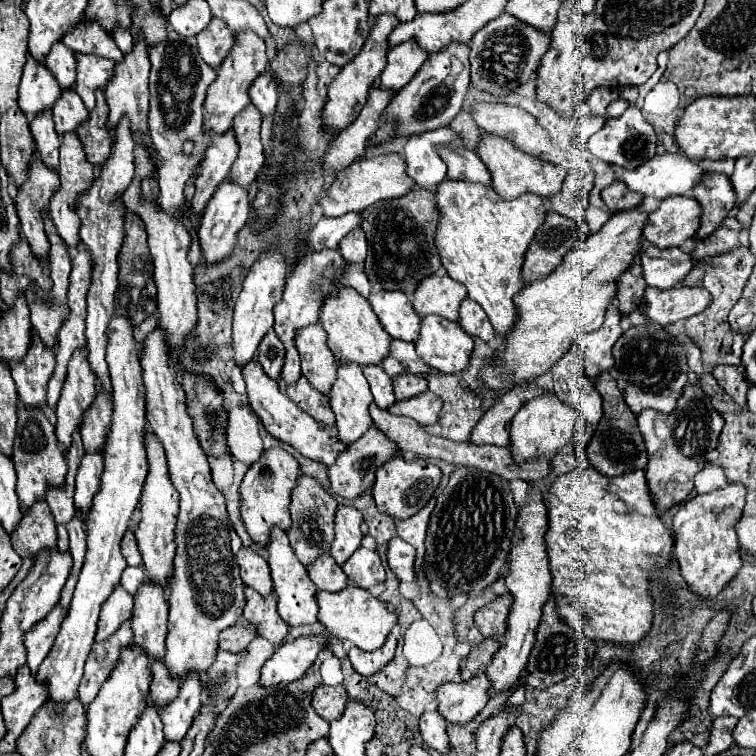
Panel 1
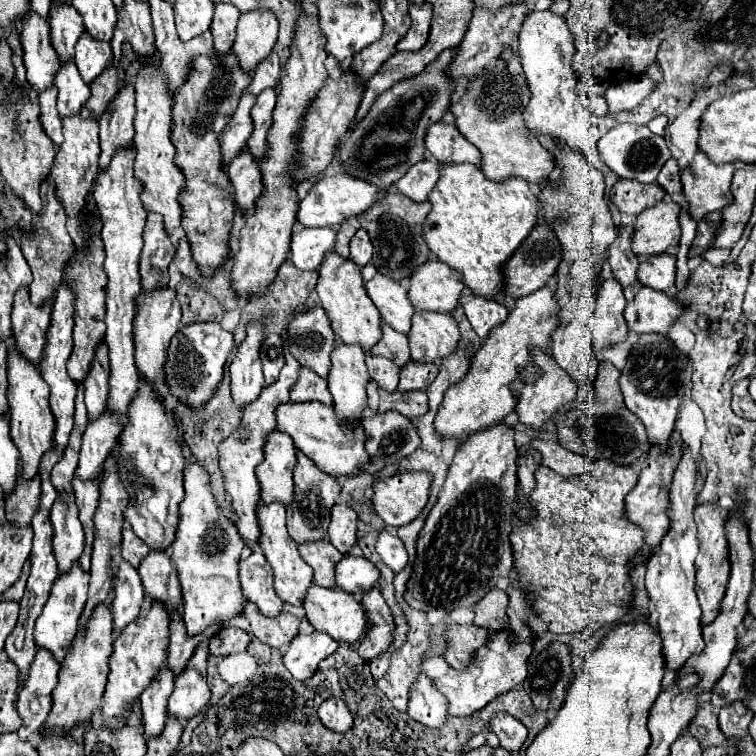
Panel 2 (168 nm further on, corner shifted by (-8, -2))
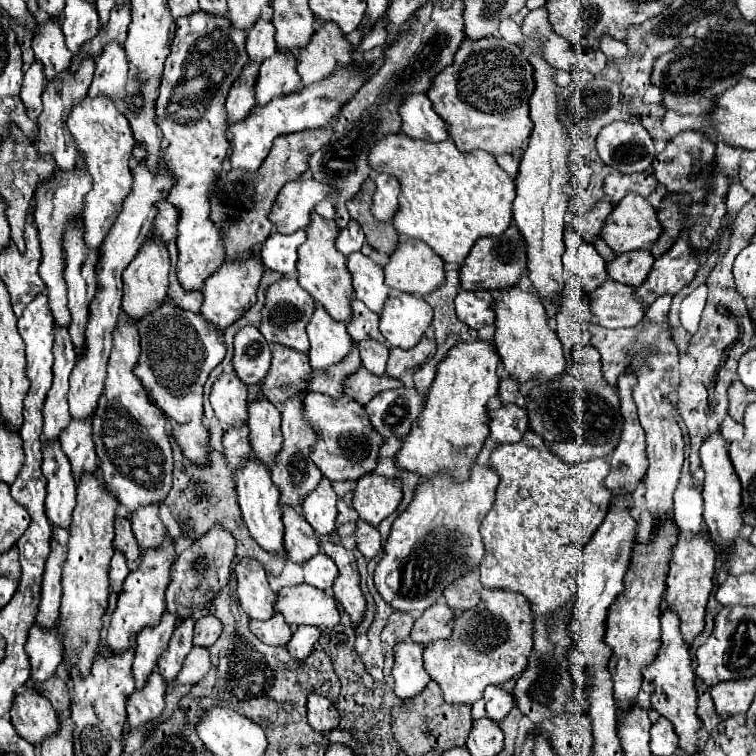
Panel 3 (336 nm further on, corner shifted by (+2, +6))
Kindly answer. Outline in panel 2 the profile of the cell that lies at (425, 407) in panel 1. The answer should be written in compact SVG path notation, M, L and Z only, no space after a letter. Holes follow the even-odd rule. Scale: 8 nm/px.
M380 391L380 411L398 411L404 417L418 419L428 413L428 395L424 391L414 393L384 393Z

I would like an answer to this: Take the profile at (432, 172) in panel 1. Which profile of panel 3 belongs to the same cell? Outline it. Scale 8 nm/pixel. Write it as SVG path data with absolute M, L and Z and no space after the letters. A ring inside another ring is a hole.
M376 175L376 193L372 197L372 217L380 223L388 223L398 209L398 181L394 177Z

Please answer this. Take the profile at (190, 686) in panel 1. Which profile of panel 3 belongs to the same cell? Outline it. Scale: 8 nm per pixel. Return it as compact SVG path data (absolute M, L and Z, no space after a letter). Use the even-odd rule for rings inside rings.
M186 617L178 623L178 627L174 629L168 647L164 649L164 653L158 659L158 671L162 673L162 677L172 683L174 677L178 675L186 655L192 649L192 629L194 629L194 619Z

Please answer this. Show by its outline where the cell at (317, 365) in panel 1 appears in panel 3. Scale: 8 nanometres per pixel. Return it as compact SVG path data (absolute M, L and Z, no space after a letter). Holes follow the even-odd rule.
M296 275L282 277L280 281L272 283L266 289L266 303L262 309L262 323L260 323L260 333L268 343L282 343L286 347L298 349L308 353L308 337L306 337L306 321L310 319L310 313L314 311L314 301L306 289L298 285Z

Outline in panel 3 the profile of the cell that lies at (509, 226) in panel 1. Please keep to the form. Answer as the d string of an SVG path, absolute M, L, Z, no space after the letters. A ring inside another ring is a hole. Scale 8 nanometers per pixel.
M390 133L384 139L370 145L368 163L376 173L392 175L400 183L400 195L398 195L400 207L394 215L394 229L400 235L424 241L440 257L444 257L444 261L460 265L466 259L472 245L476 243L476 239L502 235L512 221L512 201L516 197L514 181L508 177L506 171L502 171L496 165L496 159L482 149L476 149L472 153L462 153L456 149L454 141L450 139L440 143L426 143L406 137L404 133Z

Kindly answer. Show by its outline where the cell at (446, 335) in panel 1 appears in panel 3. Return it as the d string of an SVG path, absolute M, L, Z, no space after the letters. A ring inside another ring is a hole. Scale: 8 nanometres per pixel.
M392 291L380 317L380 333L392 347L412 349L432 321L432 309L418 295Z

